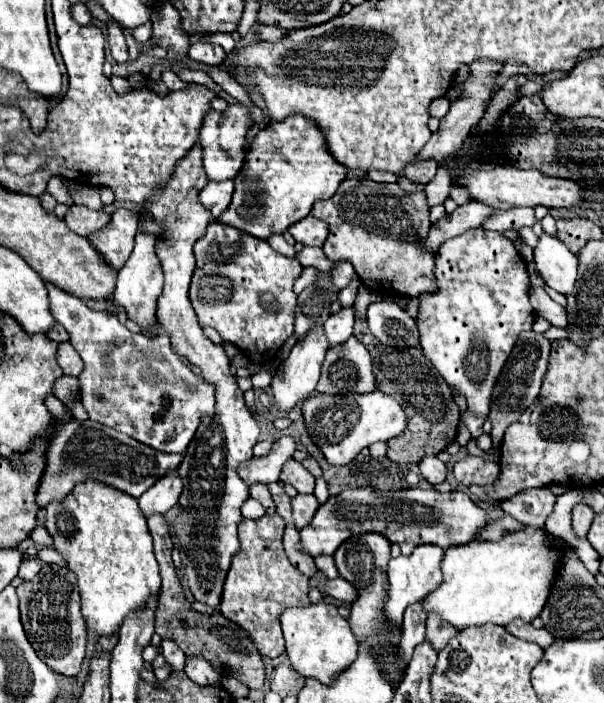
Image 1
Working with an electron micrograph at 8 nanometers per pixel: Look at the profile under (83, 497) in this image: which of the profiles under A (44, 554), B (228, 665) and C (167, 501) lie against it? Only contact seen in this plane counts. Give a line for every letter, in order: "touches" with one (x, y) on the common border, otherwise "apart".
A: touches (60, 555)
B: touches (155, 558)
C: touches (140, 509)

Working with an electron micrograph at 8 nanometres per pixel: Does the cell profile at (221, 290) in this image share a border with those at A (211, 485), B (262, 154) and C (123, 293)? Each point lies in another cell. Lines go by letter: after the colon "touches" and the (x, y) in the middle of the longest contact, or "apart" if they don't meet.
A: touches (192, 274)
B: touches (240, 230)
C: apart

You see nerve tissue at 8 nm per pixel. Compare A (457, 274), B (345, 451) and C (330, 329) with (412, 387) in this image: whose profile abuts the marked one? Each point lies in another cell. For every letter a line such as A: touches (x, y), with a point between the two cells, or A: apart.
A: touches (436, 368)
B: touches (400, 405)
C: touches (353, 320)

